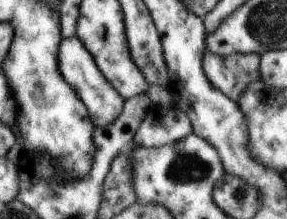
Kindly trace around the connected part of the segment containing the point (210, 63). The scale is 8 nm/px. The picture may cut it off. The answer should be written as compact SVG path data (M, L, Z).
M206 50L203 56L203 71L214 88L237 102L250 84L258 84L260 61L261 55L258 53L234 53L222 56Z

